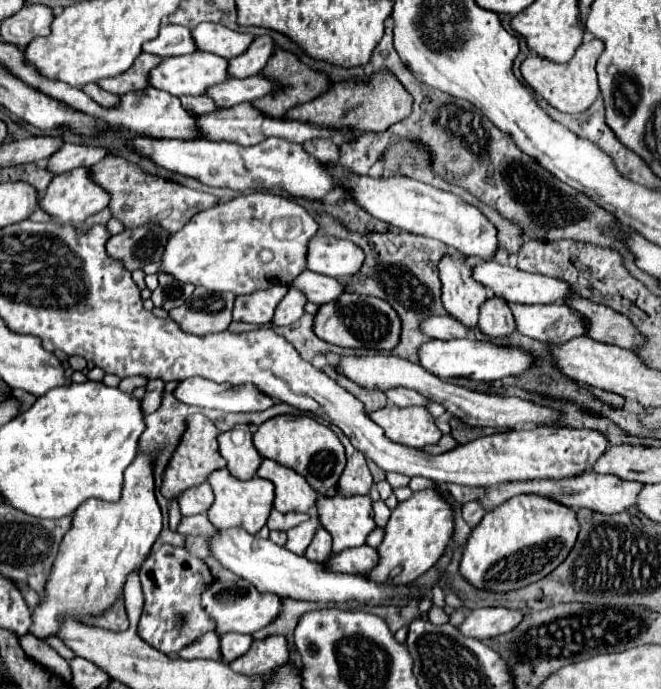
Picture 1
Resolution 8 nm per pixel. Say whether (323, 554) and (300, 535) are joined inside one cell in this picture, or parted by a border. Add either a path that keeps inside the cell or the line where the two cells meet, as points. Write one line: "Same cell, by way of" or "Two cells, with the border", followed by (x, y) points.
Two cells, with the border (304, 555), (305, 550), (313, 541), (314, 535), (317, 533), (317, 530), (321, 526)

